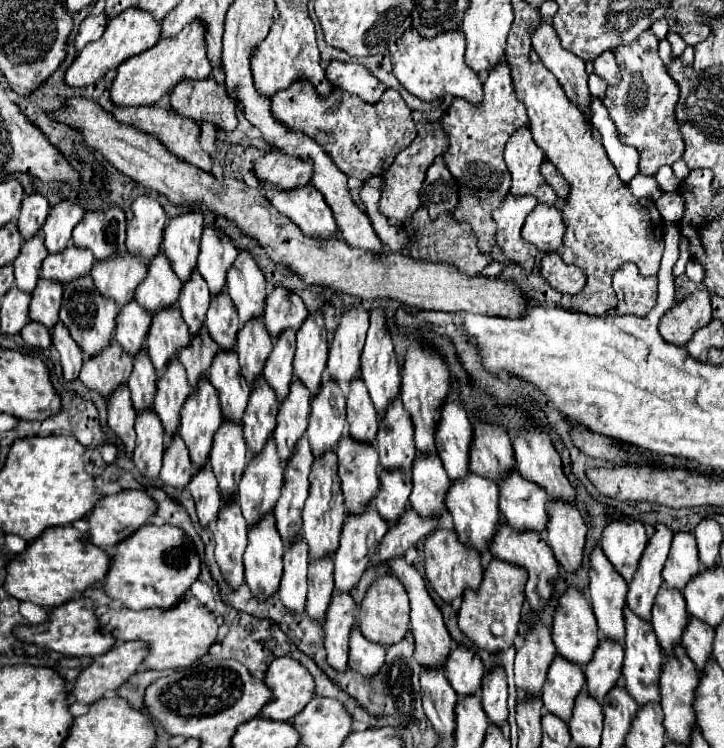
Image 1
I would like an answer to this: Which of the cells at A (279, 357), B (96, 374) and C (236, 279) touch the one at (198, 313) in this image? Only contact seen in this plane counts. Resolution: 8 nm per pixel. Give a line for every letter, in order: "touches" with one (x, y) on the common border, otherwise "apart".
A: apart
B: apart
C: apart

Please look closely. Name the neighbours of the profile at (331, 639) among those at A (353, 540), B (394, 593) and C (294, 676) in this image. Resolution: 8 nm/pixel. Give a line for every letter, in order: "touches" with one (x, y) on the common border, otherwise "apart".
A: touches (342, 591)
B: touches (356, 614)
C: apart

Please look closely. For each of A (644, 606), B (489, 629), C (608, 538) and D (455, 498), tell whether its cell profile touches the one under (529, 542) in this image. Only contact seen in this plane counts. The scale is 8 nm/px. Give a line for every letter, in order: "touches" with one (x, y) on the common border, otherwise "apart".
A: apart
B: touches (519, 567)
C: apart
D: touches (493, 538)

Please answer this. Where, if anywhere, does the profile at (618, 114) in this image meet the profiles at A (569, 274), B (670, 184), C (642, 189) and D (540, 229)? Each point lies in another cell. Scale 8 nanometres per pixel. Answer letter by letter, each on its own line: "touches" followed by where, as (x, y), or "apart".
A: apart
B: touches (660, 167)
C: touches (646, 174)
D: apart

